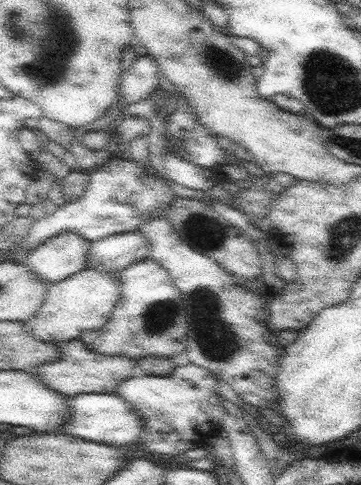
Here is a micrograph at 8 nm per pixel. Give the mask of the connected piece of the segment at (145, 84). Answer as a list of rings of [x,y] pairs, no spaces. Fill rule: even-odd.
[[[151,55],[137,57],[137,61],[121,77],[119,103],[117,103],[119,109],[125,111],[123,107],[151,97],[153,91],[159,89],[157,81],[159,77],[161,77],[161,67]]]

